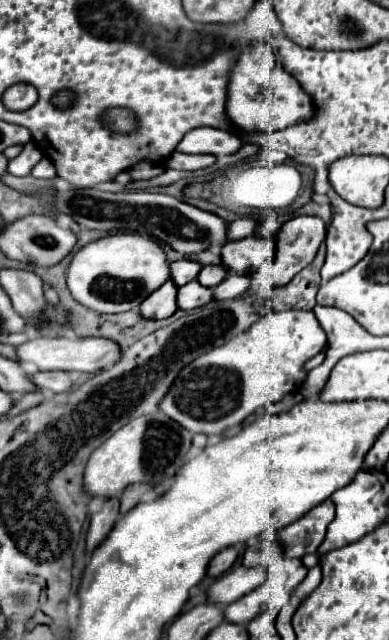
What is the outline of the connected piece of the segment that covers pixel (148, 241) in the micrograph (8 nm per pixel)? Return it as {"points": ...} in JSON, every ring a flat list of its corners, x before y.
{"points":[[119,232,81,248,67,272,67,288,71,296,101,314,117,314,135,310,151,292,155,292,163,282,169,280,169,264,157,240,149,234]]}

